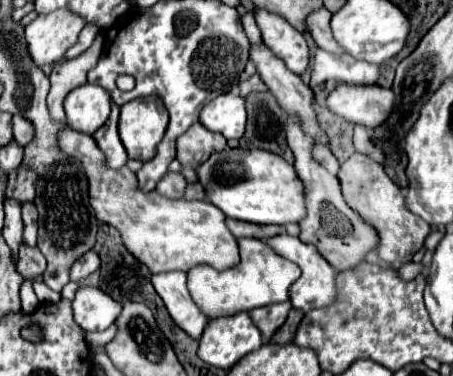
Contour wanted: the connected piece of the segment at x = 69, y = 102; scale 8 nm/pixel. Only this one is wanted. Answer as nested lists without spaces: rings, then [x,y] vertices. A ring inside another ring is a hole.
[[[88,83],[76,87],[64,99],[68,127],[80,133],[94,135],[94,131],[98,131],[110,115],[110,101],[112,99],[108,91],[102,87],[88,85]]]

